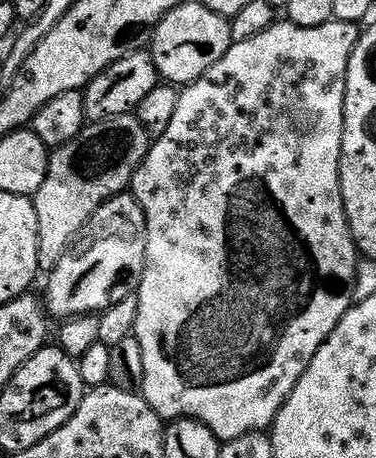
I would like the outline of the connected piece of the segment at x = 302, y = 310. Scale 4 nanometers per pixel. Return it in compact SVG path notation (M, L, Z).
M336 18L329 19L324 25L312 25L311 27L301 27L289 21L275 21L268 29L264 29L264 33L256 33L256 37L231 42L230 48L224 53L224 57L220 57L220 61L216 61L211 67L204 69L204 73L200 73L200 77L196 77L179 90L176 110L172 112L172 121L168 121L168 129L164 129L164 133L153 136L144 161L140 161L136 173L130 178L129 194L133 195L134 200L138 202L146 218L144 265L136 292L138 300L136 301L136 325L133 333L136 341L140 341L140 354L144 357L144 381L140 394L146 398L148 405L152 405L152 409L156 409L156 413L162 420L195 419L208 425L208 429L212 429L212 433L220 441L235 439L249 431L262 431L269 428L274 422L276 413L281 409L282 402L286 400L288 393L292 393L300 373L304 373L308 361L312 361L316 349L320 349L320 345L326 340L328 333L332 333L336 321L340 321L340 317L344 317L344 313L349 309L354 293L354 278L360 252L354 246L354 238L348 229L348 221L344 213L344 201L340 197L340 137L344 133L344 89L346 88L348 57L356 45L359 30L359 24L340 21Z

